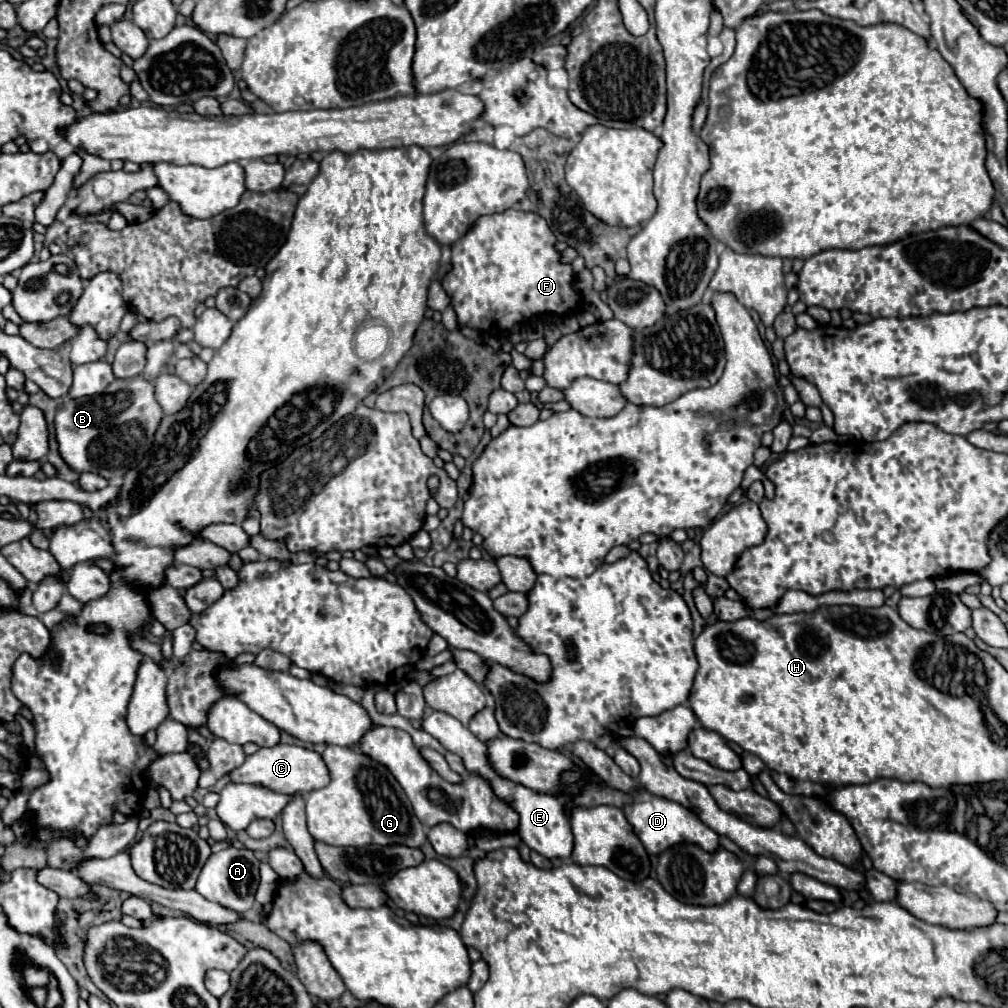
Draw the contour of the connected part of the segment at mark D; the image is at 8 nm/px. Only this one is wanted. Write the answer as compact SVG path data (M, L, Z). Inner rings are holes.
M647 797L647 799L637 799L631 805L623 807L627 821L631 821L637 837L643 841L645 849L649 853L661 853L663 849L669 849L671 845L677 843L693 843L699 845L701 849L705 849L707 853L715 853L717 849L721 849L719 845L719 835L707 827L697 815L695 811L675 803L675 801L667 801L663 797Z

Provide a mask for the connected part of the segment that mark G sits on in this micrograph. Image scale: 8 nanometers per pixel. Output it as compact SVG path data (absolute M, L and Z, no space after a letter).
M327 745L327 749L323 751L323 759L329 767L331 783L307 795L307 829L313 835L313 839L339 847L363 847L363 845L405 845L413 849L423 847L423 843L427 841L425 827L415 817L407 795L403 793L401 785L385 765L369 759L367 755L363 755L353 747L337 747L337 745Z

